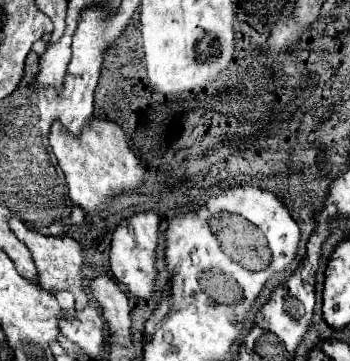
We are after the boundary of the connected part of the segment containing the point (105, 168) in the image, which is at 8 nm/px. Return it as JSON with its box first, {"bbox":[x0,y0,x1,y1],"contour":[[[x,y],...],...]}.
{"bbox":[50,119,144,213],"contour":[[[92,119],[80,135],[70,135],[62,129],[62,125],[54,123],[50,131],[50,145],[60,169],[66,175],[70,187],[68,197],[74,205],[88,213],[98,213],[106,199],[134,193],[144,183],[144,167],[140,165],[140,159],[130,149],[124,131],[112,121]]]}

